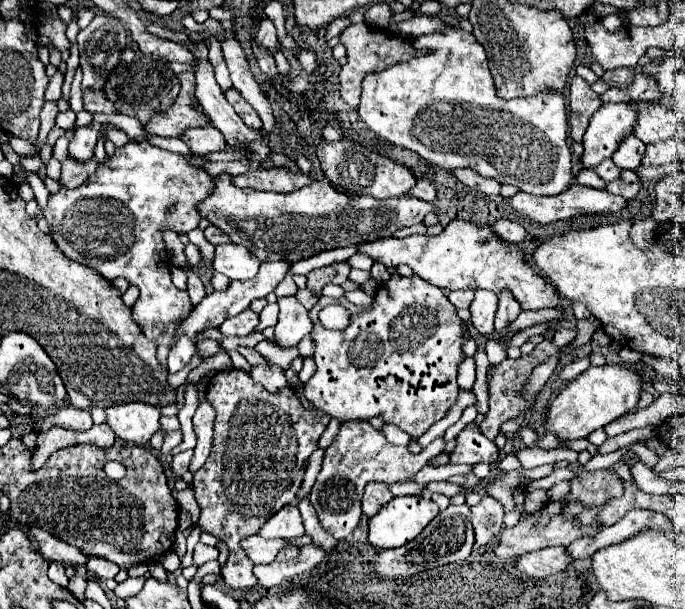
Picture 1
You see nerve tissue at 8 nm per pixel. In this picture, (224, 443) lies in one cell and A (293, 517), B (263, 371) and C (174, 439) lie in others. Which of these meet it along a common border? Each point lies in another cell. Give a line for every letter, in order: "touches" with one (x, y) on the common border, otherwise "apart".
A: touches (273, 515)
B: touches (265, 387)
C: apart

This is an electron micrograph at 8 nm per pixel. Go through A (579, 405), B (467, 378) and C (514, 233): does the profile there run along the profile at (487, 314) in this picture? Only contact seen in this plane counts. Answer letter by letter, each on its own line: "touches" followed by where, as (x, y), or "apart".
A: apart
B: apart
C: apart

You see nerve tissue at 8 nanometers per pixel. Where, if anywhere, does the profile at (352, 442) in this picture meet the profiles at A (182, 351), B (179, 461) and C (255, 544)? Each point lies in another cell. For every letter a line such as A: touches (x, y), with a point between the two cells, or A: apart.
A: apart
B: apart
C: apart

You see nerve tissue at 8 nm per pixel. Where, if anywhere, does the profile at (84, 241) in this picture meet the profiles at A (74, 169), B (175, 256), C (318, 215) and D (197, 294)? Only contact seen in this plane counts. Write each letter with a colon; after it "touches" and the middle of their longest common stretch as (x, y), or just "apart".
A: touches (83, 182)
B: touches (165, 244)
C: touches (203, 198)
D: touches (189, 298)

